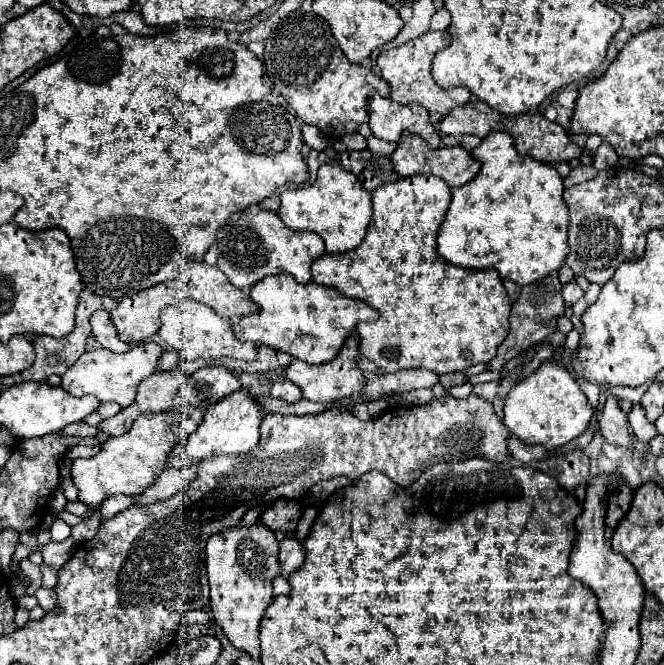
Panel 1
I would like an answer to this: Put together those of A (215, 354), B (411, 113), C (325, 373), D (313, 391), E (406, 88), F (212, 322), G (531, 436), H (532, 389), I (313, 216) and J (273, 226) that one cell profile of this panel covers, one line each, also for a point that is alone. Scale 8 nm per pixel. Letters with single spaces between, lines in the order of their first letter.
A F
B
C D
E
G H
I
J

